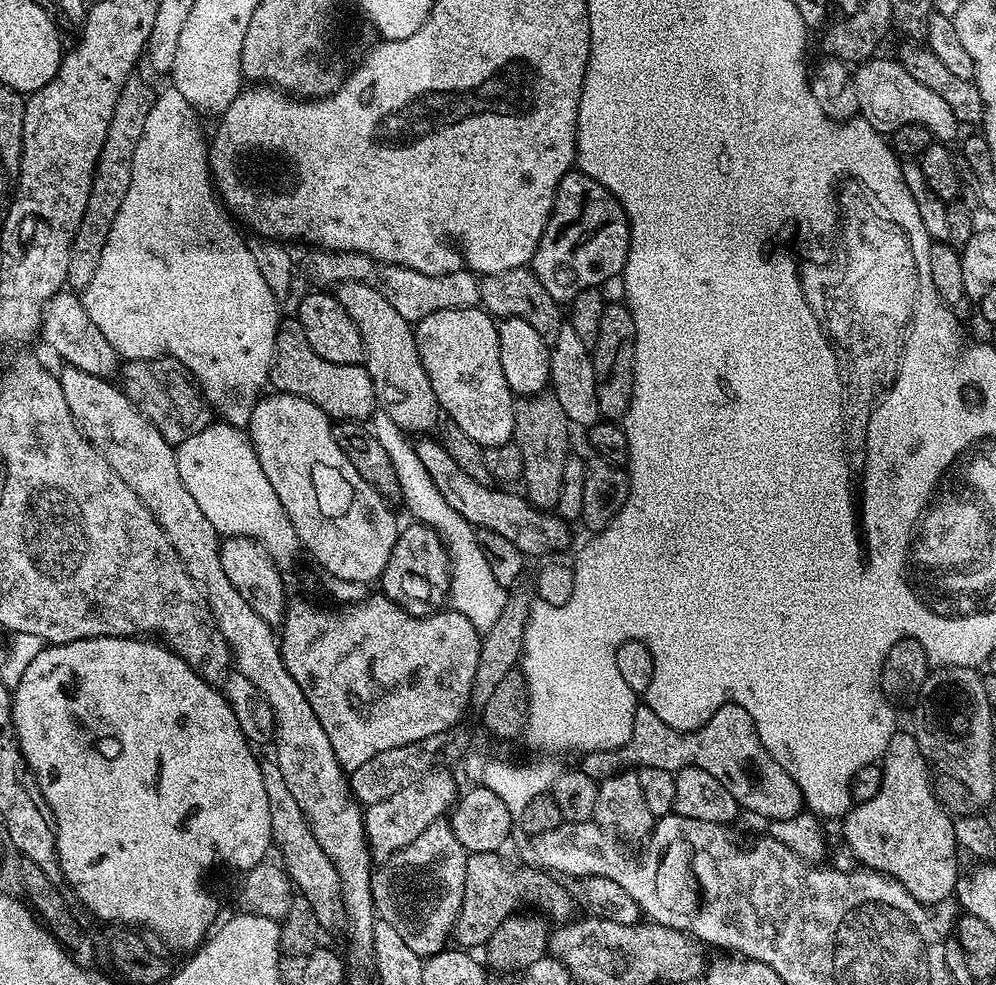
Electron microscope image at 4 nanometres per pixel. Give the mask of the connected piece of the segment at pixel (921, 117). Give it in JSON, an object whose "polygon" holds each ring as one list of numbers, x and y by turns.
{"polygon":[[880,59,865,60,852,73,852,85,854,90,858,90,859,115,874,126,876,133,890,134,902,126,917,124,939,143,951,145,952,140,959,141,962,136,961,122,954,118,954,110,950,110,944,99,934,94,934,90,922,86,922,82,916,81,911,74,906,74,899,59]]}

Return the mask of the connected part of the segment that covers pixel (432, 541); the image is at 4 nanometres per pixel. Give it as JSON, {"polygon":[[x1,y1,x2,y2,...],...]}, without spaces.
{"polygon":[[408,522,399,529,390,562,386,562,378,587,406,614,431,616,445,603,448,588,452,585,452,569,448,562,448,550,433,528,419,522]]}

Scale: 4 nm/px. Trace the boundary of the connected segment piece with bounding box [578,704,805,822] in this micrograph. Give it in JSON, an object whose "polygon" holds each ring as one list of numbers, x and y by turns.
{"polygon":[[726,704,714,710,710,722,692,732,679,732,666,726,653,708,637,707,632,736,622,747,613,752,586,752,579,760,579,771,598,782,621,770,653,768,675,774,684,768,701,768,706,774,714,774,714,778,734,794,736,803,745,813,765,816,768,822,794,818,805,807,802,790,794,778,790,778,790,774,786,774,786,770,782,770,782,766,778,766,763,748,754,719,736,704]]}

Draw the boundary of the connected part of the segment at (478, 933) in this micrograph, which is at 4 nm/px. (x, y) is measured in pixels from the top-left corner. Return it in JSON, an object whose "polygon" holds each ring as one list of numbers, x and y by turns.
{"polygon":[[473,852,468,857,464,901,454,933,455,943,460,943,457,945,461,949,483,949,494,930,498,930,506,918,517,915,521,910,535,910,552,922,564,922,573,915,572,896,556,881,559,879,553,873,539,866,516,868,511,872,502,857,495,852]]}

